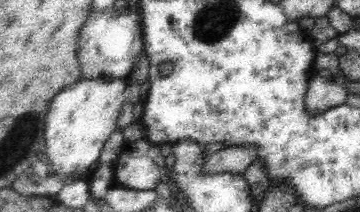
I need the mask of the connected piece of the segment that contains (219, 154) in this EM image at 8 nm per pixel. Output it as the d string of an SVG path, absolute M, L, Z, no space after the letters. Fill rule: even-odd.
M232 145L210 152L201 173L242 173L255 159L257 145Z

